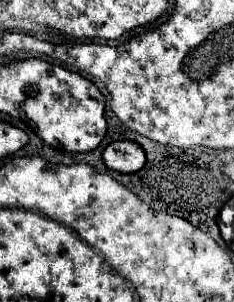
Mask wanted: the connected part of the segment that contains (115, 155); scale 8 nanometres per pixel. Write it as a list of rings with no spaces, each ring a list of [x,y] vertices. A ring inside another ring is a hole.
[[[115,141],[103,151],[103,161],[119,173],[135,173],[145,165],[145,153],[135,141]]]

